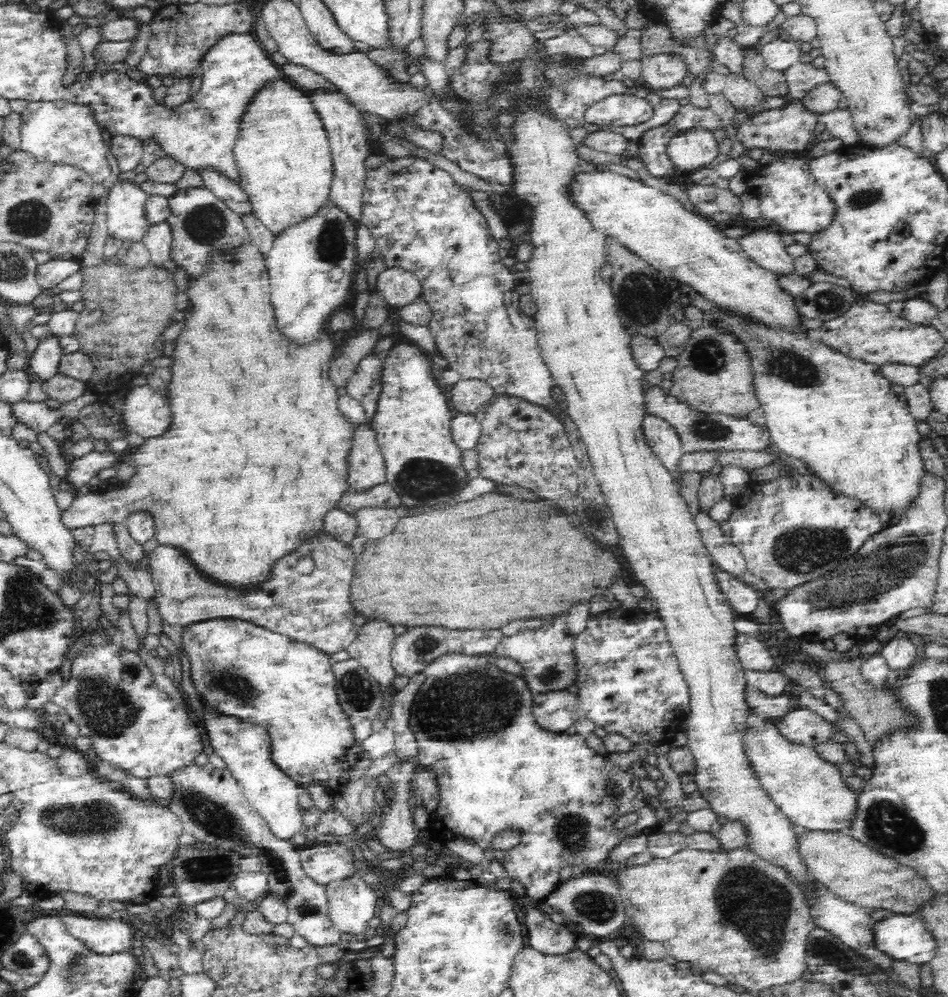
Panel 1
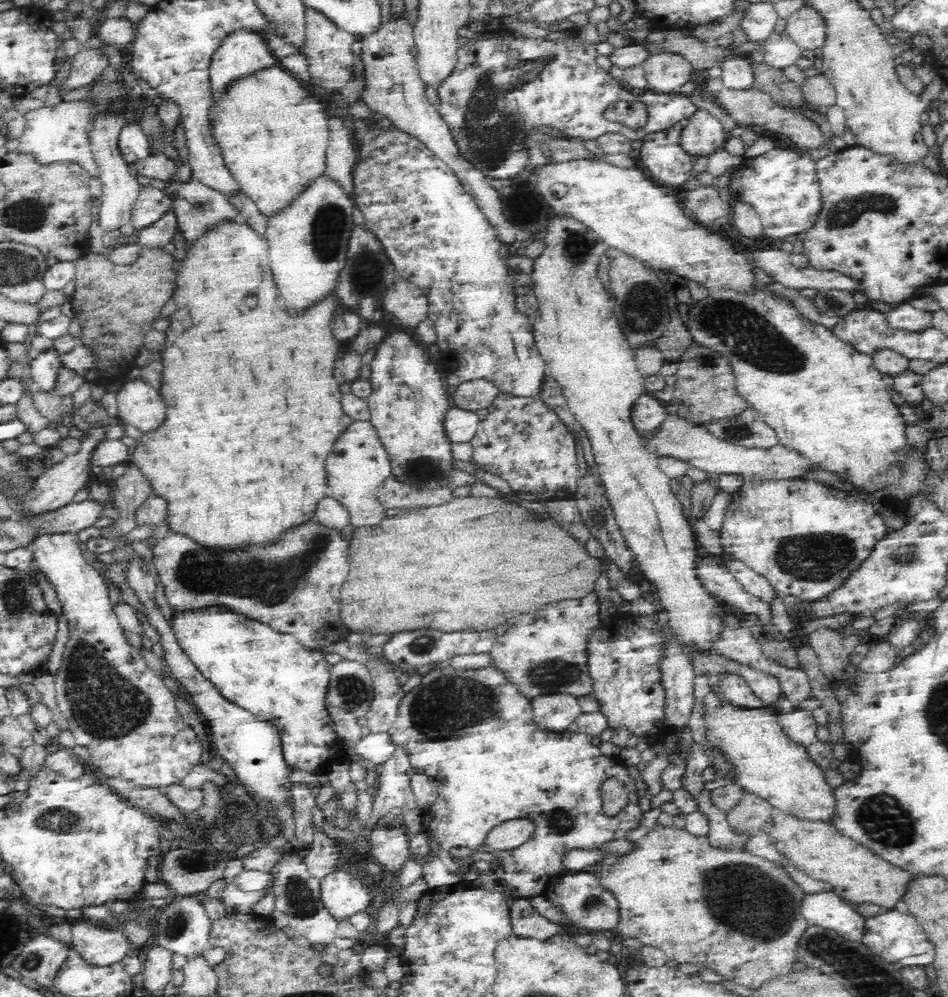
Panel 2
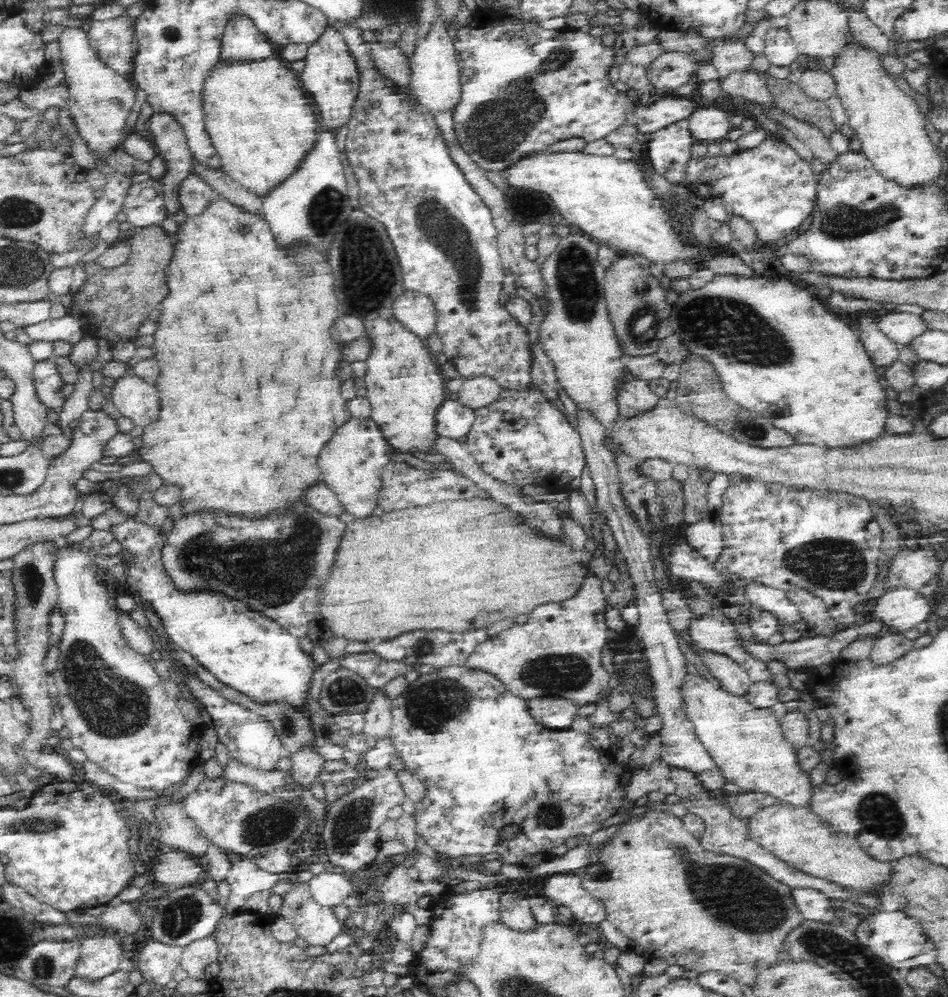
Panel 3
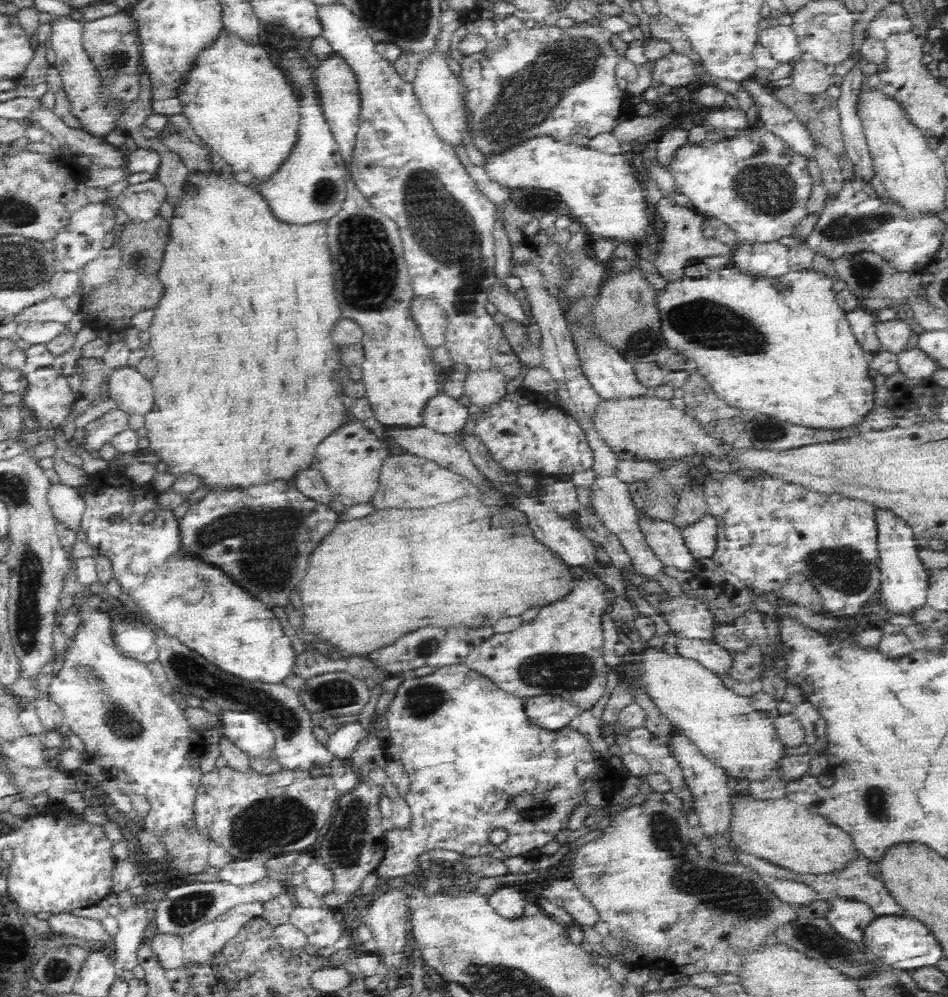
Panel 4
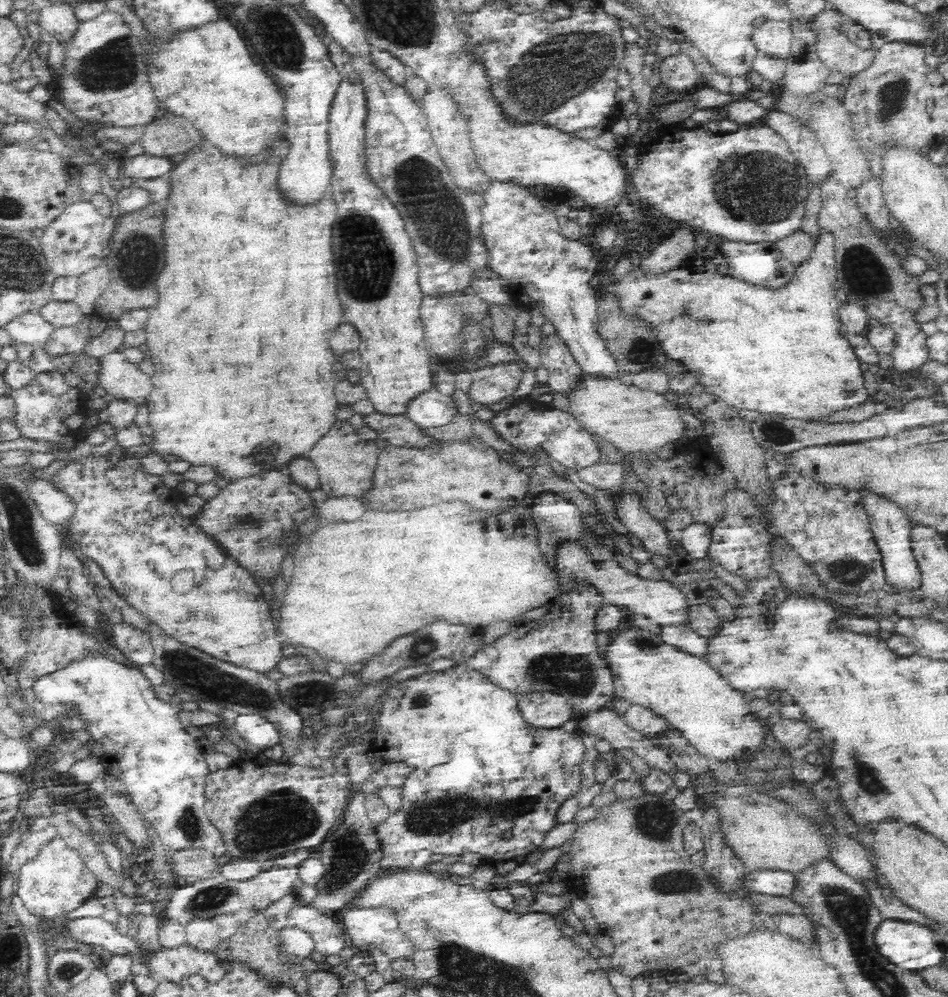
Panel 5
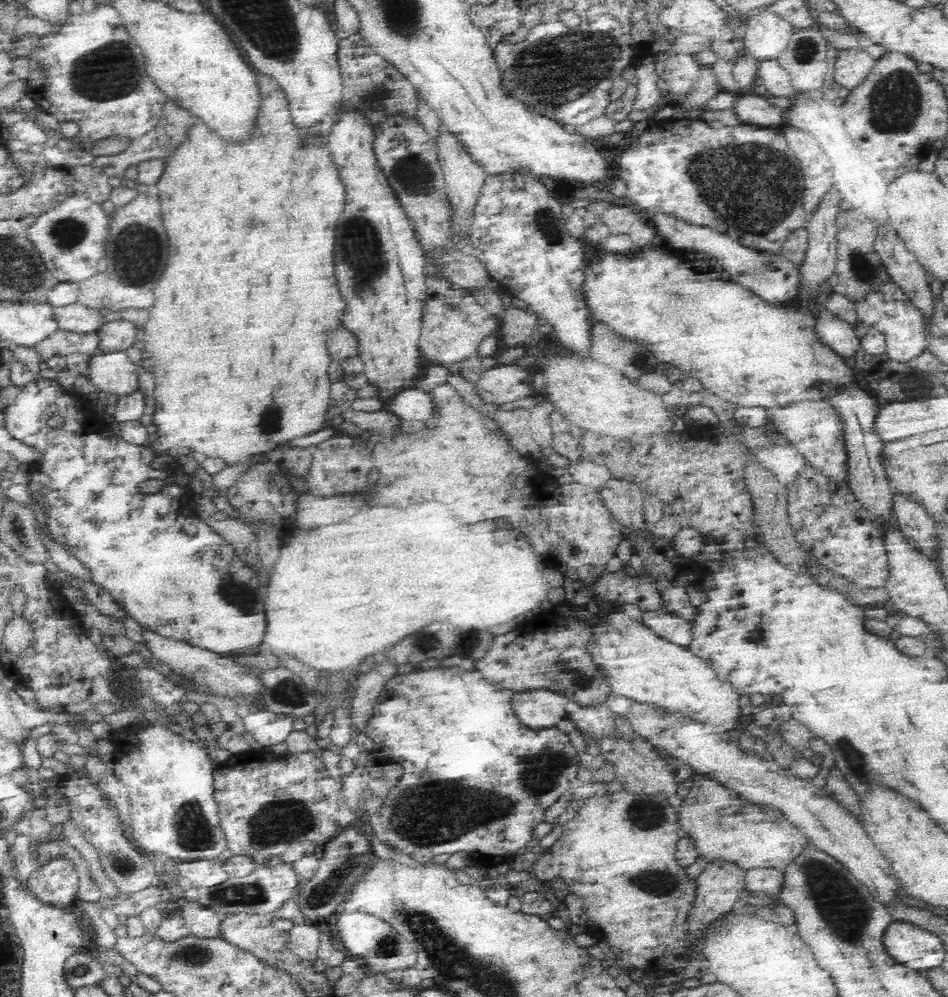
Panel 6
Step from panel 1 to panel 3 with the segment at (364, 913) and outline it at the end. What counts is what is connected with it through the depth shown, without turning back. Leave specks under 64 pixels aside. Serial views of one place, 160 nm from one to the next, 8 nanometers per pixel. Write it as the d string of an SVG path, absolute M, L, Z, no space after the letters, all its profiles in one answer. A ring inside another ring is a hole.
M326 869L312 876L308 883L308 891L323 908L331 908L354 896L350 879L336 869Z

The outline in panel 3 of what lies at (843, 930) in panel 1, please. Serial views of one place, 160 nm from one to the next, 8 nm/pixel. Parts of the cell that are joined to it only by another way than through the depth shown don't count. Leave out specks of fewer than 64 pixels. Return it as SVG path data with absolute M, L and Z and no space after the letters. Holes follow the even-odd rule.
M797 888L790 891L791 899L804 915L806 920L836 923L834 908L831 908L831 899L811 888Z

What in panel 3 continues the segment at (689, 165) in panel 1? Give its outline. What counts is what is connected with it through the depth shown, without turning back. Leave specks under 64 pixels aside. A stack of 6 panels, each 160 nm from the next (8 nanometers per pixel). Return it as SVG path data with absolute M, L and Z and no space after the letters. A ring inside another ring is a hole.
M711 105L695 109L689 116L689 128L694 141L703 143L722 141L733 128L730 114Z

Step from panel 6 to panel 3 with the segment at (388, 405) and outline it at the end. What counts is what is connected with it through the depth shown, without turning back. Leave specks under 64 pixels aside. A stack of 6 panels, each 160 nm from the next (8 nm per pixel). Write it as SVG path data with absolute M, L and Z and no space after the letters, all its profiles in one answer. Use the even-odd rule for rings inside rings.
M444 399L435 414L437 436L458 439L470 432L475 419L475 410L457 399Z

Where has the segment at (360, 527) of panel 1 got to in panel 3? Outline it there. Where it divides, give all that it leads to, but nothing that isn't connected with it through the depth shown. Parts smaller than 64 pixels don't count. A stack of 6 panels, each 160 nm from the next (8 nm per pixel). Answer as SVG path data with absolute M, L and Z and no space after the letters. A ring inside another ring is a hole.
M350 417L322 447L317 458L321 480L334 491L344 511L353 514L355 518L366 518L377 507L383 479L382 470L394 453L394 447L390 446L390 442L371 417Z

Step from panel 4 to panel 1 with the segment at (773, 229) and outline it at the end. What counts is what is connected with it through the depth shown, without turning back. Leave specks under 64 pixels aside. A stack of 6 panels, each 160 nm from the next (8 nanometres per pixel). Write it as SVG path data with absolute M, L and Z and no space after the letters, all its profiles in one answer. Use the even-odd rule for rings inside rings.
M786 154L776 157L770 164L756 164L746 168L746 190L760 202L762 220L772 224L776 232L812 234L825 229L834 216L834 203L816 182L810 170L810 162L810 158Z

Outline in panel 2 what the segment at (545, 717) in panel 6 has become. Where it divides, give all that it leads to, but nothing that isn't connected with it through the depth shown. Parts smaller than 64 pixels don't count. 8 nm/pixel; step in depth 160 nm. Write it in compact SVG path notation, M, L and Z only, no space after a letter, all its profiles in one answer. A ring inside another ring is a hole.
M552 694L532 700L534 722L544 730L562 732L569 730L577 716L582 714L578 697L568 694Z

